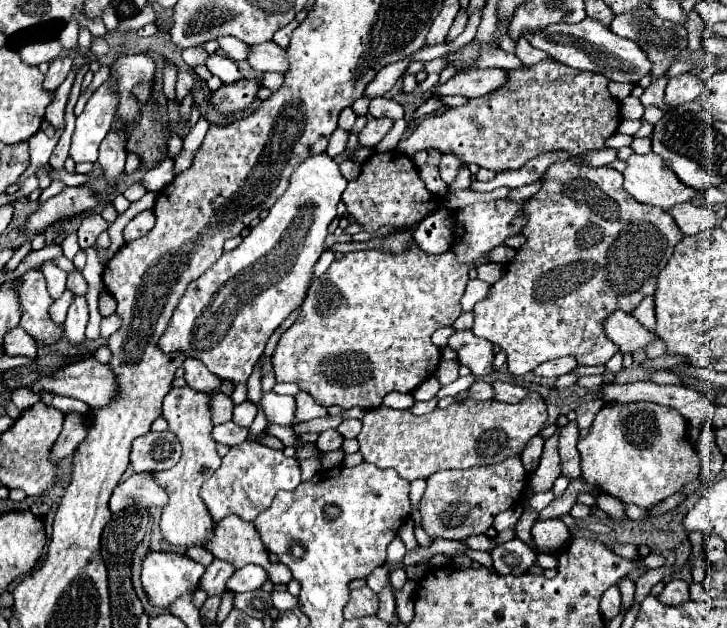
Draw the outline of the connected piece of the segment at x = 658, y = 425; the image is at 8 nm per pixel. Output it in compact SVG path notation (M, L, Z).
M608 403L598 411L590 433L578 441L584 479L620 501L634 503L638 507L656 505L658 501L680 491L684 483L694 481L700 473L700 455L686 441L686 429L688 425L676 409L656 403Z

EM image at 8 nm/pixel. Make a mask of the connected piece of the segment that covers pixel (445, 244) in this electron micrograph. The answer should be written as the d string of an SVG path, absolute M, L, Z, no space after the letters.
M448 207L438 209L436 213L432 213L432 217L424 217L424 221L420 221L420 225L416 225L416 229L412 231L420 249L432 255L444 253L452 247L452 233L452 211Z

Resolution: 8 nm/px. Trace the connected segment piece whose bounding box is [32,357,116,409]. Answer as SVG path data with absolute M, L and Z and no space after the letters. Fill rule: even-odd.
M88 357L66 365L52 377L42 377L32 387L36 393L52 391L84 401L92 409L106 407L116 397L116 375L110 365Z

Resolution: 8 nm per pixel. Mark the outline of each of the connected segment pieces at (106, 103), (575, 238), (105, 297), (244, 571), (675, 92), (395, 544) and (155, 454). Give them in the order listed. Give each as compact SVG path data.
M114 63L110 65L110 77L92 93L82 115L76 119L76 131L70 147L70 157L76 163L94 163L98 157L98 145L112 127L116 107L120 101L120 95L112 81L112 67Z
M556 161L548 167L548 171L542 175L542 187L536 195L532 195L528 201L524 201L524 213L528 213L528 221L522 229L522 235L526 237L526 243L522 247L518 247L514 259L508 263L506 267L506 273L504 277L500 277L500 281L496 281L486 299L478 301L474 305L474 325L472 325L472 333L480 339L486 339L490 341L492 345L498 345L504 353L506 353L506 363L508 363L508 371L510 375L526 375L530 371L534 371L536 365L540 365L542 361L552 361L552 359L558 359L558 357L564 357L564 355L572 355L578 365L602 365L606 363L614 353L618 353L616 345L606 337L604 333L604 317L606 313L610 311L624 311L624 313L632 313L640 301L648 295L654 295L656 291L656 279L658 279L658 273L666 267L668 263L668 257L672 257L672 251L676 247L676 243L680 243L680 239L684 237L680 233L680 229L676 227L676 223L672 221L672 217L662 211L660 207L652 207L652 205L644 205L644 203L638 203L636 199L632 199L632 196L628 195L623 189L623 175L612 169L612 167L590 167L590 165L578 165L574 161Z
M102 291L100 293L100 313L102 313L102 317L112 315L114 311L116 311L116 299L110 297L108 291Z
M244 565L244 567L236 569L236 573L228 579L226 591L232 591L232 593L254 591L254 589L260 589L266 579L268 579L268 575L260 565Z
M688 71L688 73L682 73L678 77L672 77L666 85L666 103L670 107L676 107L680 103L692 101L704 91L704 85L706 83L698 79L696 71Z
M396 537L396 539L388 545L388 559L386 559L386 567L388 567L388 569L394 569L394 567L392 567L392 563L400 561L400 559L404 557L404 553L406 553L406 547L404 547L402 539L400 539L400 537Z
M170 431L146 433L132 445L130 463L136 473L166 471L180 461L180 441Z

